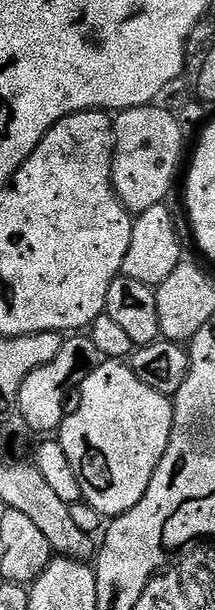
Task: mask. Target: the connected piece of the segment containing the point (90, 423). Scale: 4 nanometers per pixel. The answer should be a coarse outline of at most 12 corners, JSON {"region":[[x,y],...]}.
{"region":[[104,359],[57,439],[85,505],[137,507],[171,442],[172,398]]}

